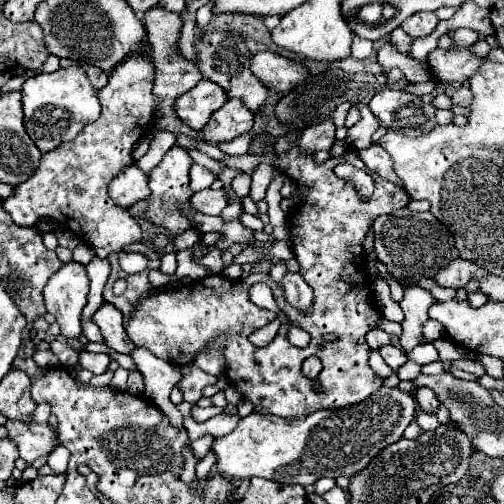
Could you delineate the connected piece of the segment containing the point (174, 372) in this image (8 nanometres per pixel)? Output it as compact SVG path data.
M139 346L133 350L131 356L135 358L135 364L145 378L145 396L151 398L153 404L165 412L165 416L169 418L173 428L181 430L183 428L183 414L169 400L173 386L181 378L179 366L167 364L165 360L155 358L155 354L151 354L151 352L147 352L145 348L139 348Z

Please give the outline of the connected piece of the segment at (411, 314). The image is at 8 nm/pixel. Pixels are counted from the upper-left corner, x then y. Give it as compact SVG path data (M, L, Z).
M409 286L405 290L403 300L399 302L405 314L405 320L401 322L403 334L399 336L399 346L405 354L409 354L415 346L421 344L423 340L421 328L429 320L427 310L431 304L433 304L433 296L427 290L421 290L419 286Z

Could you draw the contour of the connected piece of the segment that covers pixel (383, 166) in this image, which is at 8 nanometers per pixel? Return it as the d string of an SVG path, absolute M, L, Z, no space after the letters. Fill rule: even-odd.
M371 144L367 150L355 150L355 154L361 156L361 160L367 164L369 170L377 172L379 176L383 176L383 178L387 178L387 180L404 188L402 181L393 174L391 156L383 148L379 148L379 144Z

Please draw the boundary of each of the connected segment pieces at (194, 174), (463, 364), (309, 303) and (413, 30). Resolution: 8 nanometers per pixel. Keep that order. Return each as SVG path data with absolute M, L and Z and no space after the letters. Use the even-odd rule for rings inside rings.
M197 164L191 166L191 182L189 182L191 192L199 192L199 190L209 188L213 184L213 180L215 180L215 176L207 168L197 166Z
M461 358L461 360L453 360L451 362L453 368L459 368L459 370L465 370L465 372L471 372L475 374L477 378L485 374L485 368L475 360L475 358Z
M287 272L285 278L283 278L283 290L285 290L285 300L293 308L297 308L303 314L311 312L311 308L313 308L313 292L311 292L311 286L305 284L301 274Z
M415 12L413 16L409 16L401 28L411 36L411 38L419 38L419 36L427 36L435 30L435 26L439 24L439 18L435 12Z

